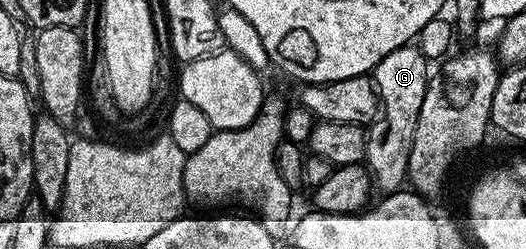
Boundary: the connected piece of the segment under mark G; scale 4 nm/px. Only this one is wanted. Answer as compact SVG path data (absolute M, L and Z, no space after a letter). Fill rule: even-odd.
M412 43L404 44L399 50L391 50L391 54L378 60L373 68L371 79L379 97L379 115L367 128L364 163L374 185L382 188L382 193L398 191L406 183L415 122L419 122L419 109L423 107L423 94L427 94L430 75L430 61Z

